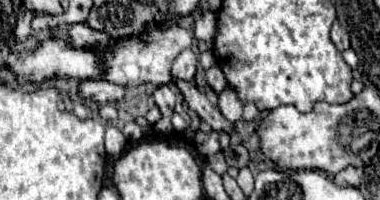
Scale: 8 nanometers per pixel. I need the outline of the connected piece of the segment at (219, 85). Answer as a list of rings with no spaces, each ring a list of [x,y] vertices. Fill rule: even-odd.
[[[213,64],[213,66],[207,70],[207,84],[209,84],[217,94],[221,94],[221,92],[227,88],[227,80],[225,80],[225,76],[223,76],[223,72],[221,72],[221,68],[219,68],[217,64]]]

